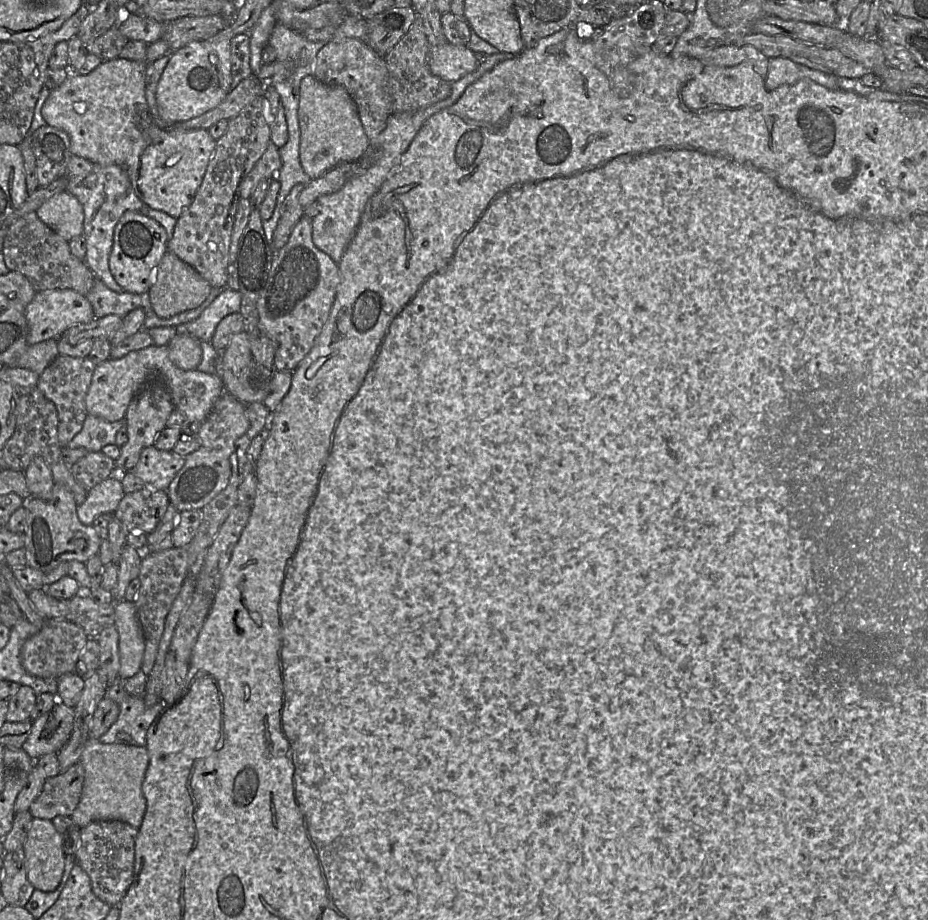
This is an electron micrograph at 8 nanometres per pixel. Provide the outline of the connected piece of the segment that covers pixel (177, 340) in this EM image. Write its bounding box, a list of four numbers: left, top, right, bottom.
[167,334,202,370]

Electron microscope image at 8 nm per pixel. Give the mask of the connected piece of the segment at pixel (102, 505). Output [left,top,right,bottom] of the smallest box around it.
[77,475,125,525]

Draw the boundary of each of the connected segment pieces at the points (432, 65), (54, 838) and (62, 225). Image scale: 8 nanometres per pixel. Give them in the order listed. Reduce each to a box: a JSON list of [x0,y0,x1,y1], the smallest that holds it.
[[428,42,479,82],[23,818,66,891],[37,191,84,241]]

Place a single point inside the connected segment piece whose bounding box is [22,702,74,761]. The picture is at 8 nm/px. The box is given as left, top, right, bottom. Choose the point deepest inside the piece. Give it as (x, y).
(50, 732)

